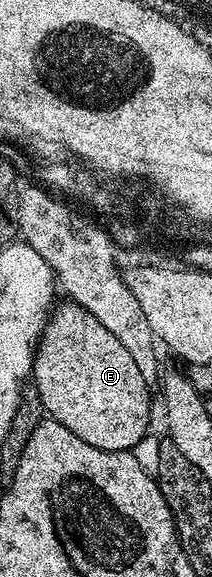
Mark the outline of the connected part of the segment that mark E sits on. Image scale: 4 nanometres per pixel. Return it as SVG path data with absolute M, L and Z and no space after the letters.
M73 303L57 304L53 308L44 332L36 343L36 355L32 358L31 384L40 398L40 405L51 420L62 423L69 431L74 431L78 439L90 443L90 447L102 447L102 451L117 453L123 449L131 451L148 432L148 420L152 417L152 397L150 386L142 379L134 358L92 315L82 306Z

